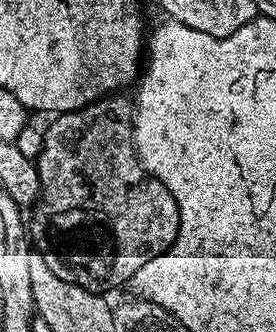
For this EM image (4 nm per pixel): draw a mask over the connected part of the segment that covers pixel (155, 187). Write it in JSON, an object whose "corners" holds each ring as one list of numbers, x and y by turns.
{"corners":[[124,95,101,97,100,100,94,101,81,109,53,116,49,120,52,122,46,125,44,129,42,151,34,161,38,171,38,179,41,180,39,200,36,201,34,208,31,210,33,212,32,217,30,213,30,240,35,252,46,263,46,267,50,267,50,271,54,271,54,275,58,275,58,279,66,279,66,283,74,283,78,287,90,290,91,293,101,295,107,294,109,292,107,289,116,289,119,285,127,286,133,275,142,271,142,266,147,261,155,257,162,257,174,243,180,226,180,208,174,199,174,195,170,195,170,191,166,191,166,187,157,177,150,176,140,162,140,156,137,155,132,142,134,105,129,98,127,101,126,98,120,96]]}

